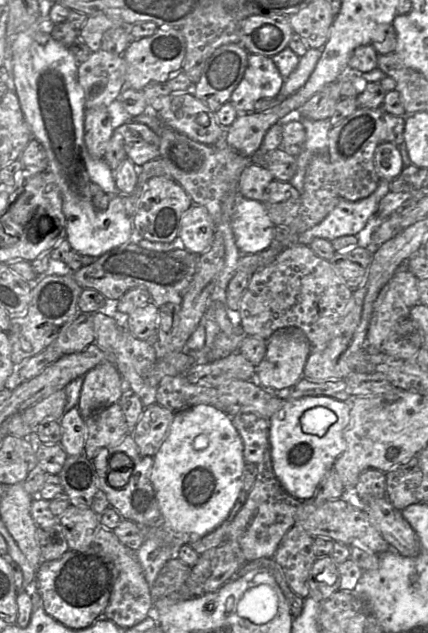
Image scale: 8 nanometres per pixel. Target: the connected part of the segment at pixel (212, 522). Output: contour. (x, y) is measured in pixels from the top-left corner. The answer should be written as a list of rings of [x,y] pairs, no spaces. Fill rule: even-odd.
[[[198,404],[174,412],[168,434],[153,456],[151,472],[162,523],[187,539],[200,538],[212,532],[229,516],[243,490],[245,464],[243,440],[230,415],[209,404]]]

